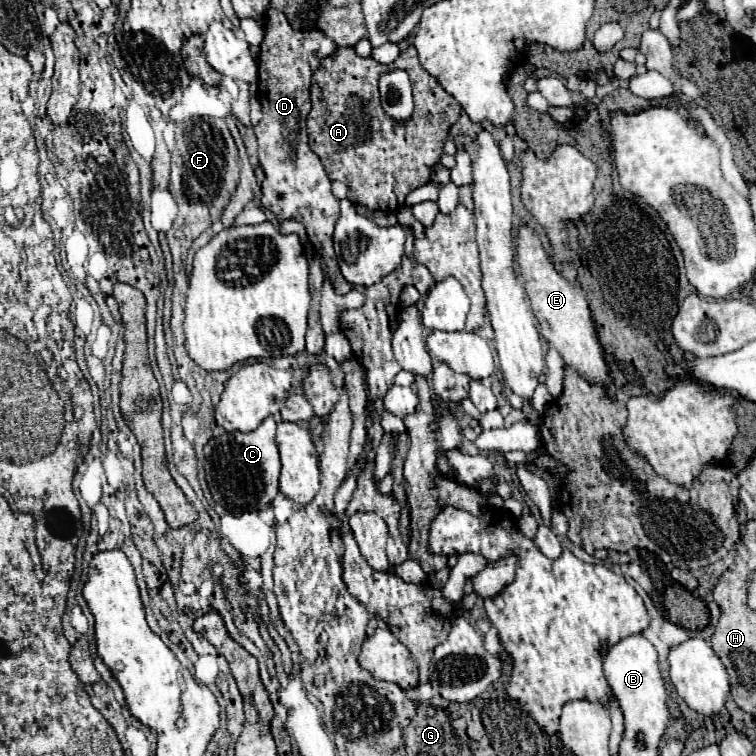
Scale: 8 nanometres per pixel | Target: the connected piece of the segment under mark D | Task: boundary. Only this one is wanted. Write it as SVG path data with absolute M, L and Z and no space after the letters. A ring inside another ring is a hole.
M269 8L265 14L265 38L259 52L259 92L257 98L263 108L263 118L255 126L259 140L259 166L265 172L261 184L261 204L267 208L277 222L297 220L305 226L309 242L315 246L325 276L333 282L337 294L347 294L355 286L345 282L339 266L333 260L333 226L339 218L339 200L331 194L331 180L319 160L309 148L305 118L311 110L309 84L311 66L317 66L321 58L335 52L335 42L329 40L321 30L295 32L285 14L277 8Z

